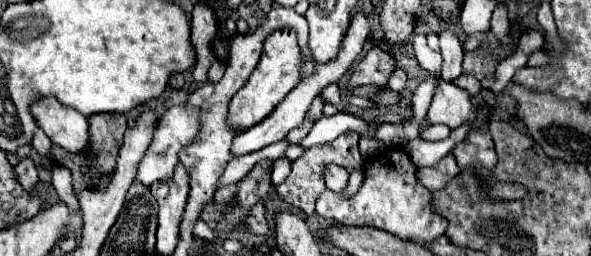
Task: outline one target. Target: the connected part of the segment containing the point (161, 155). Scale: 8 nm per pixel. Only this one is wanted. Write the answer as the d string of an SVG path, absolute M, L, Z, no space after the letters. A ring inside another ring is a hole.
M173 105L173 107L169 107L161 115L161 119L157 123L157 129L153 133L153 141L147 147L143 159L139 161L137 173L135 173L135 179L133 181L149 187L155 181L171 179L173 177L173 171L175 171L177 163L179 163L179 151L197 137L199 129L201 129L201 109L199 107L193 107L191 111L187 109L187 105Z

